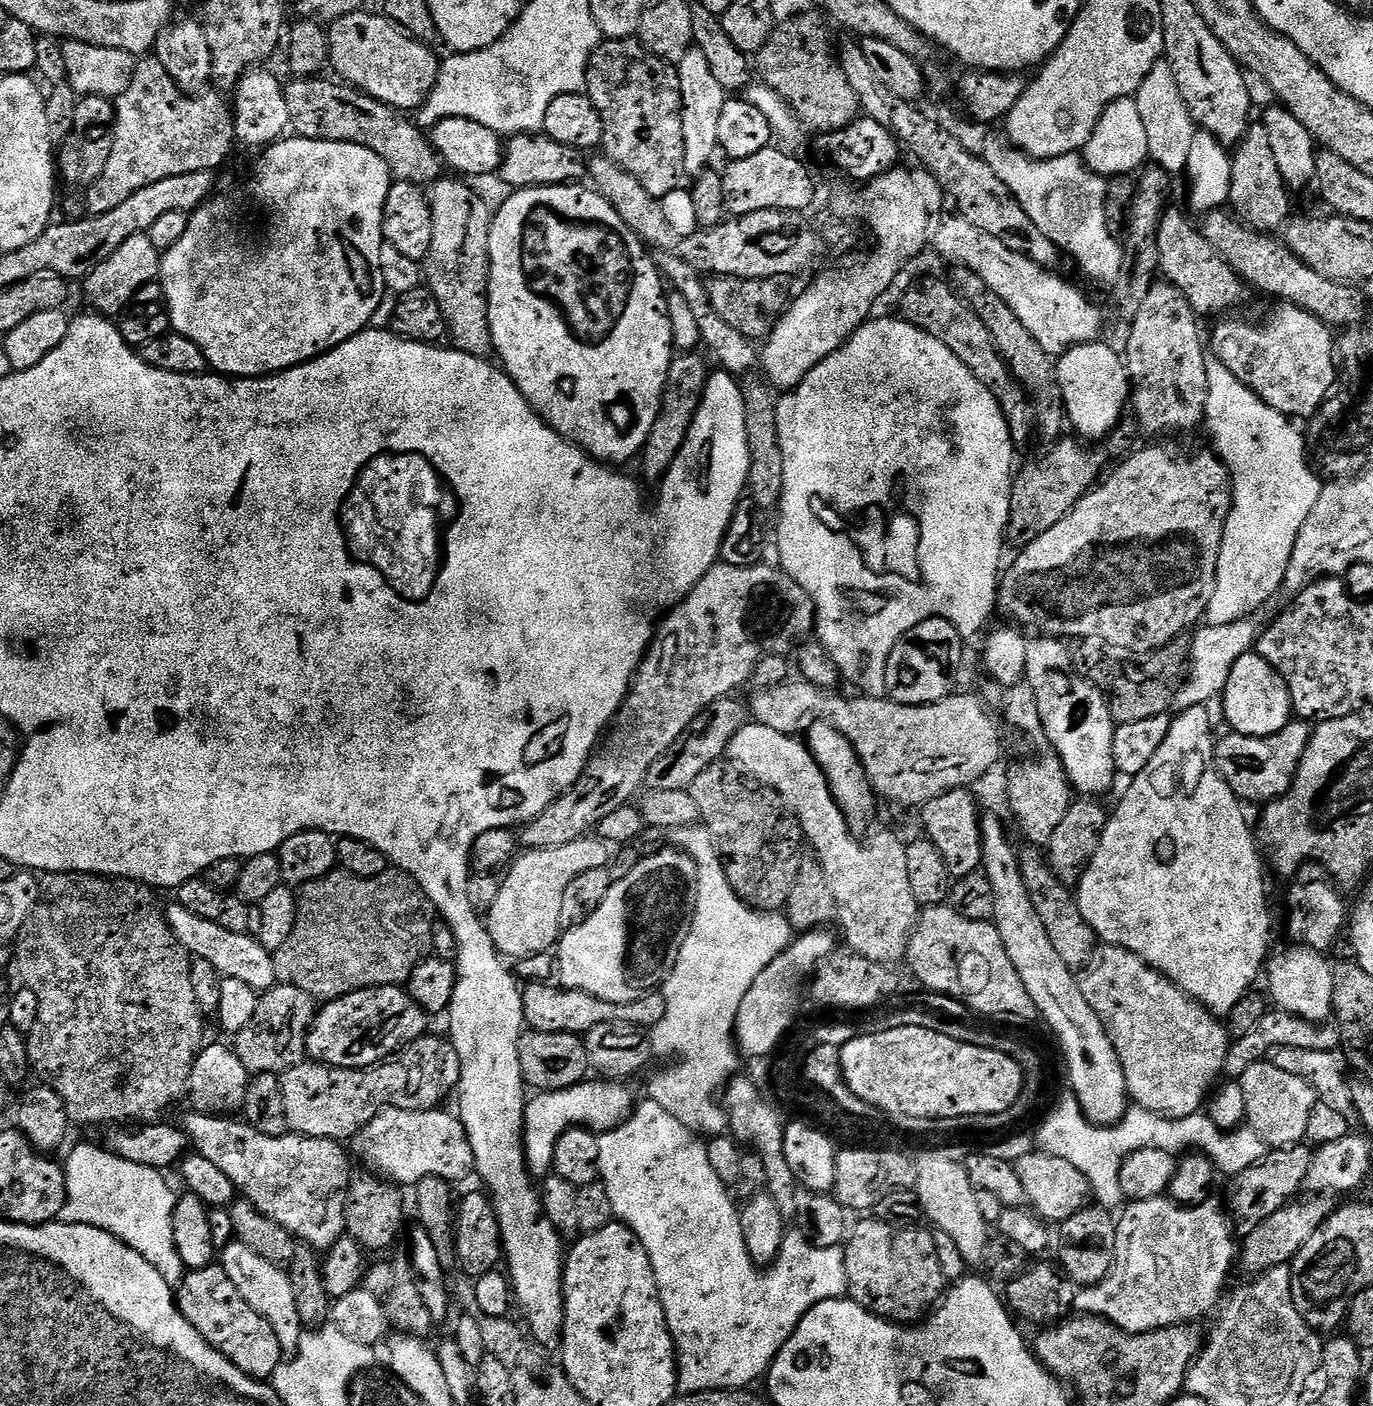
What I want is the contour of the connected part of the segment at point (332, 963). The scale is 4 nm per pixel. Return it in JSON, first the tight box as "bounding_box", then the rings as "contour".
{"bounding_box":[272,870,438,1002],"contour":[[[334,870],[314,882],[303,885],[299,889],[296,905],[298,906],[298,918],[294,922],[294,934],[290,934],[290,939],[281,948],[275,949],[272,961],[274,962],[274,970],[279,983],[293,984],[298,990],[306,990],[306,994],[310,994],[312,999],[317,1002],[337,1000],[346,994],[357,992],[363,988],[390,988],[407,985],[408,979],[414,974],[416,967],[423,960],[433,955],[432,935],[438,919],[436,907],[430,902],[426,890],[422,890],[420,883],[408,872],[389,870],[378,874],[374,878],[358,878],[354,874],[343,870]]]}

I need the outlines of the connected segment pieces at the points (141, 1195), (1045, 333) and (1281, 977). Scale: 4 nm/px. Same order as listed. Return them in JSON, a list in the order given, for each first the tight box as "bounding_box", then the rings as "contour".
[{"bounding_box":[59,1144,186,1286],"contour":[[[96,1144],[78,1145],[69,1154],[68,1161],[63,1161],[68,1197],[59,1219],[66,1224],[85,1224],[106,1230],[142,1254],[142,1258],[146,1258],[146,1262],[150,1262],[168,1284],[179,1286],[186,1269],[174,1246],[172,1215],[177,1193],[172,1193],[171,1186],[164,1181],[163,1171],[126,1162]]]},{"bounding_box":[934,214,1104,358],"contour":[[[952,214],[949,220],[944,220],[935,225],[934,228],[934,248],[940,256],[945,256],[948,260],[956,260],[957,265],[970,269],[1034,334],[1034,342],[1042,346],[1042,350],[1049,352],[1053,358],[1059,358],[1064,353],[1080,344],[1091,344],[1099,341],[1100,327],[1104,320],[1100,317],[1100,312],[1075,288],[1072,284],[1067,284],[1062,277],[1056,276],[1055,271],[1038,266],[1030,258],[1022,254],[1014,254],[1010,246],[1002,246],[998,238],[990,238],[990,234],[982,234],[978,226],[970,226],[966,218],[959,214]]]},{"bounding_box":[1266,948,1336,1024],"contour":[[[1292,948],[1281,956],[1273,955],[1266,964],[1266,980],[1270,1000],[1279,1011],[1289,1012],[1295,1016],[1306,1018],[1315,1024],[1325,1023],[1333,1015],[1334,982],[1336,974],[1325,953],[1312,949]]]}]

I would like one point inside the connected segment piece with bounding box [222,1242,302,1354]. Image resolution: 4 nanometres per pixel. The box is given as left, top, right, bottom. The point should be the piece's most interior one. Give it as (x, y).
(267, 1287)

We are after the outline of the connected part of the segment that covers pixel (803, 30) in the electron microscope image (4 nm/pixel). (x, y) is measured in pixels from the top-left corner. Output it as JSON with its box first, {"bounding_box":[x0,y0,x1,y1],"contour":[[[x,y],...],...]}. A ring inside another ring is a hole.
{"bounding_box":[758,10,861,134],"contour":[[[809,10],[800,16],[792,16],[789,20],[777,23],[776,28],[770,34],[770,38],[766,42],[766,46],[762,46],[762,50],[758,54],[758,60],[760,60],[759,79],[763,81],[763,83],[767,84],[768,87],[773,88],[773,90],[775,90],[778,95],[785,100],[787,104],[789,104],[792,108],[792,113],[805,129],[813,128],[813,130],[816,131],[816,134],[831,134],[833,132],[837,132],[838,130],[842,130],[846,126],[853,124],[853,122],[861,115],[858,94],[854,94],[853,87],[851,87],[850,82],[846,80],[846,74],[840,65],[840,57],[837,49],[834,47],[834,44],[832,48],[832,32],[828,29],[827,23],[829,24],[829,21],[816,10]]]}

